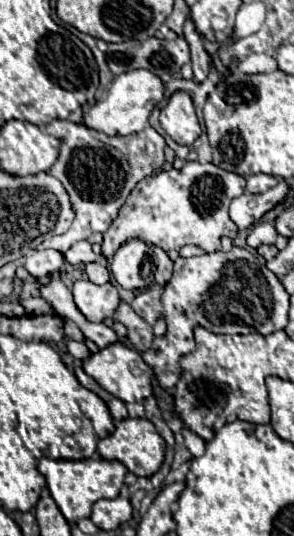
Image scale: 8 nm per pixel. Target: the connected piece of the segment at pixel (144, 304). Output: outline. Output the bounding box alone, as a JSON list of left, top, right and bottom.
[131,285,163,325]

